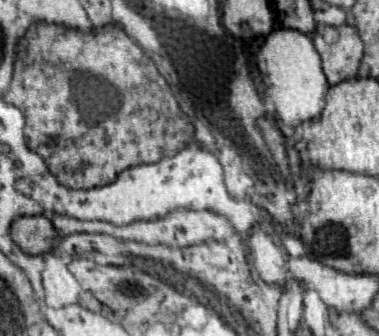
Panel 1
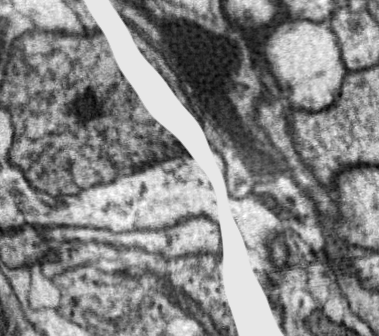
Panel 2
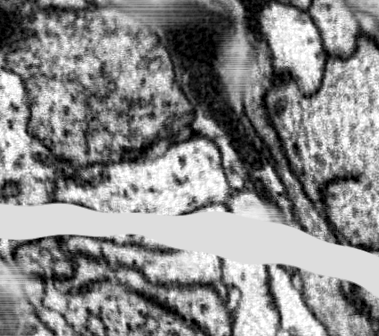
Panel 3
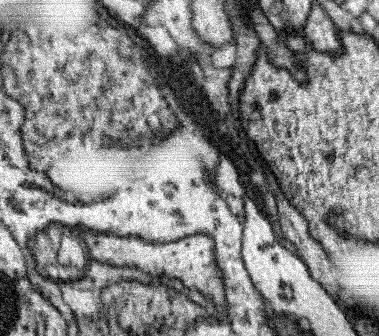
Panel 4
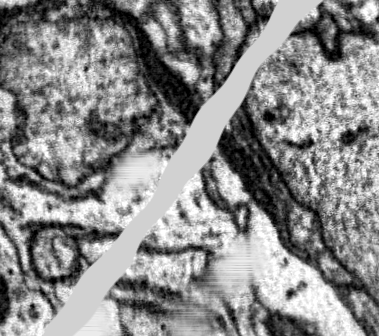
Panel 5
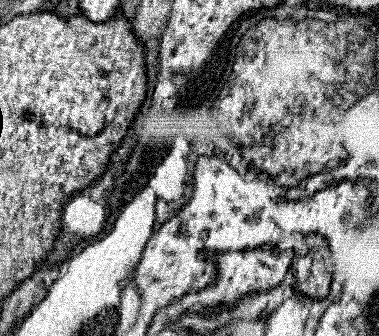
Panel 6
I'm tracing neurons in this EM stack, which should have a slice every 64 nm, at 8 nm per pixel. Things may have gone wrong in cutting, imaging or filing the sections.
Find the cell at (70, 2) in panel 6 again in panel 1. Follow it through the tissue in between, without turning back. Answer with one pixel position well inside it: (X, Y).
(341, 59)

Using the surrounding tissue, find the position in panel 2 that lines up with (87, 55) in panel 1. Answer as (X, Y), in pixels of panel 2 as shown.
(81, 64)

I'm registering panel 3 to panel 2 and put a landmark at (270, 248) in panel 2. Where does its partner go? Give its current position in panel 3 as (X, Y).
(250, 280)

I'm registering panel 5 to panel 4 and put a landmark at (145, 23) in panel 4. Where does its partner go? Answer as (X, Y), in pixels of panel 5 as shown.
(140, 15)

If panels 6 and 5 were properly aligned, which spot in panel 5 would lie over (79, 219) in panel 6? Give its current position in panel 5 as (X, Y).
(308, 230)

